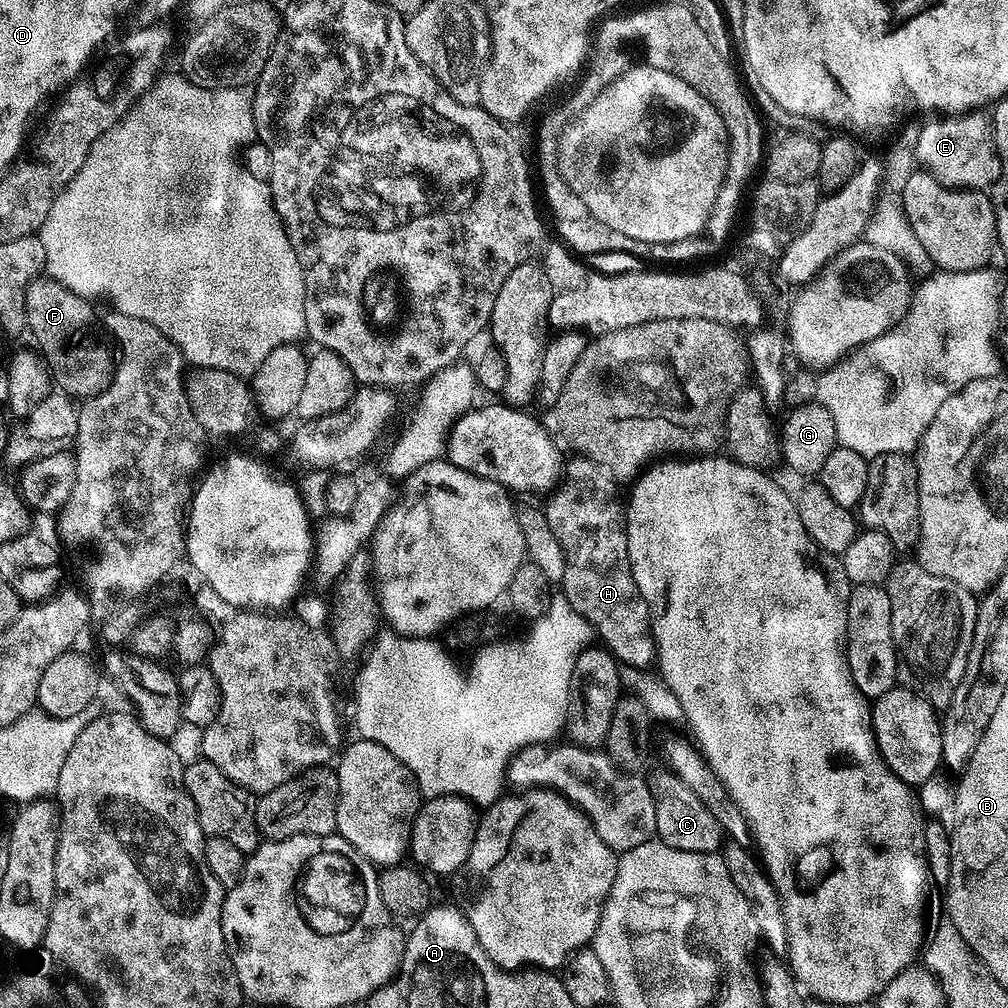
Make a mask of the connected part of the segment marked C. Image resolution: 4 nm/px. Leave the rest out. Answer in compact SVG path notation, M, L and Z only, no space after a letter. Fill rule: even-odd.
M671 770L656 772L647 777L648 789L654 798L656 836L674 850L719 853L724 840L724 828L720 820L708 809L708 804L691 788L689 781Z

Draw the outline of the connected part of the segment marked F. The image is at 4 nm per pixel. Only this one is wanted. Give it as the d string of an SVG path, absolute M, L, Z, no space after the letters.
M41 274L26 286L26 332L32 335L35 351L38 353L44 365L48 367L48 375L51 383L59 391L73 398L87 398L97 396L108 383L112 381L112 369L114 358L100 344L95 344L96 332L92 329L92 323L97 323L98 316L92 313L92 308L85 297L74 294L66 286L62 286L57 280L53 280L47 274Z

